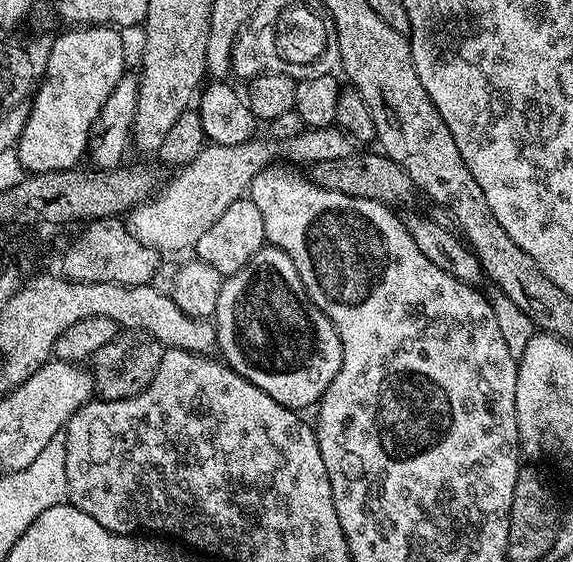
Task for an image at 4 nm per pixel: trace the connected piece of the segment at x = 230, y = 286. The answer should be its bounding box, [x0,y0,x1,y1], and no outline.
[214,245,342,407]

